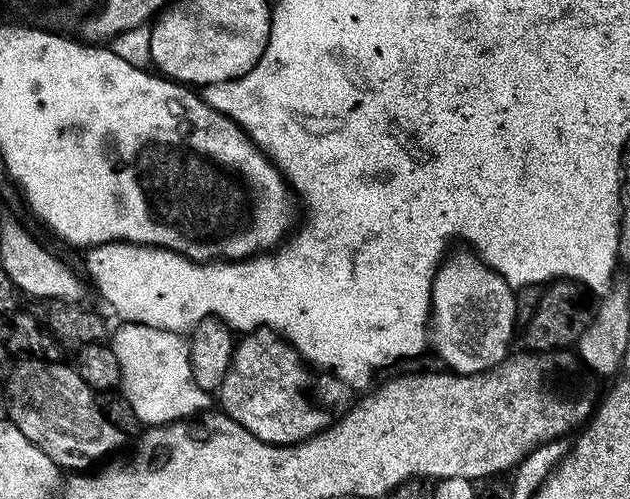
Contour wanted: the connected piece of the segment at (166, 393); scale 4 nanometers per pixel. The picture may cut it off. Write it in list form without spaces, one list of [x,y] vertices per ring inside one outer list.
[[[123,321],[122,327],[109,339],[109,346],[112,352],[116,352],[116,360],[120,364],[122,373],[121,393],[125,394],[128,404],[138,406],[142,402],[158,402],[154,406],[154,414],[146,414],[144,418],[145,425],[168,426],[171,422],[181,422],[183,420],[193,419],[195,416],[203,413],[204,407],[200,403],[208,398],[207,391],[196,384],[192,376],[192,356],[190,355],[190,343],[177,330],[161,330],[152,328],[143,322]]]

